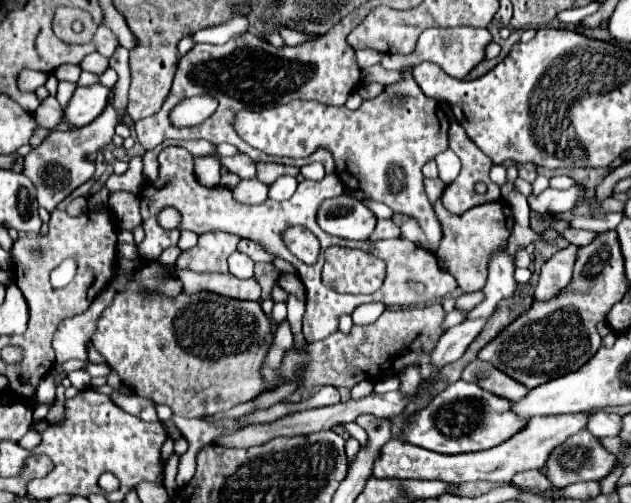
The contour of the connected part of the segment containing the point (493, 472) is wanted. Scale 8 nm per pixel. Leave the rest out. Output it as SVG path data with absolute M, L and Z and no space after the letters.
M561 414L561 416L547 416L547 418L531 418L527 422L525 428L521 428L517 434L513 434L509 440L505 440L503 444L489 448L489 450L481 450L481 452L469 452L469 454L439 454L439 452L431 452L431 450L423 450L419 446L407 444L407 442L399 442L399 440L389 440L383 448L381 448L381 456L379 460L375 460L375 468L373 468L373 476L375 478L423 478L423 480L445 480L445 482L475 482L475 480L489 480L489 482L499 482L499 484L509 484L511 478L517 472L523 470L531 470L531 468L543 468L545 460L551 452L551 448L555 448L555 444L561 444L567 436L583 430L587 424L587 414Z

